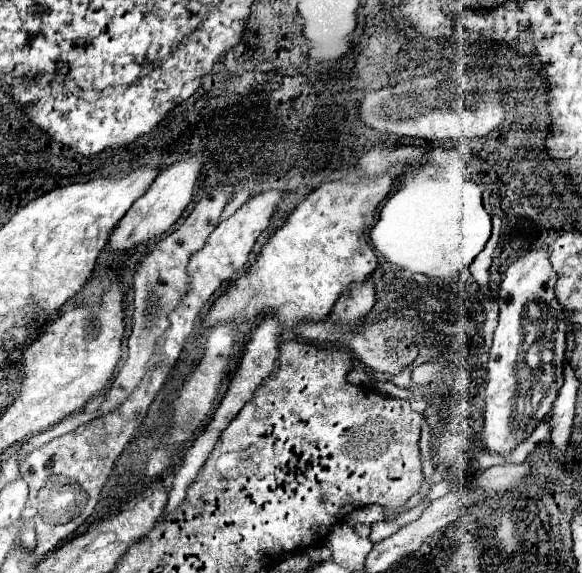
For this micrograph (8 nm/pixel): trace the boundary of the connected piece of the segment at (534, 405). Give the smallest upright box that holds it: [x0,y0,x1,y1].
[479,248,565,456]

